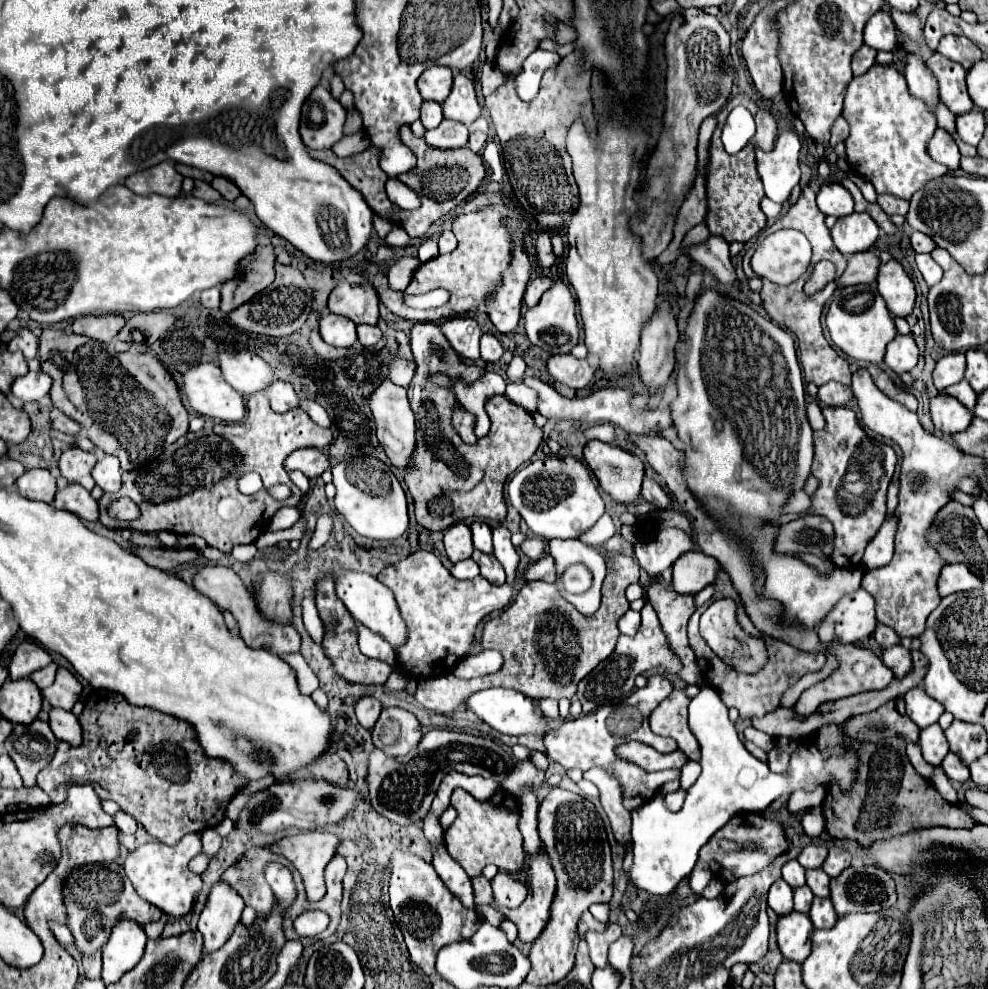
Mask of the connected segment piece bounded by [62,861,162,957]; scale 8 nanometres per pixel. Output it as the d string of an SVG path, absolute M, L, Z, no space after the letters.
M90 863L80 869L74 869L64 879L64 907L66 907L66 925L74 935L74 943L82 957L94 955L100 947L106 945L110 929L120 919L136 919L140 925L158 921L162 917L162 911L144 901L128 881L124 869L116 863Z

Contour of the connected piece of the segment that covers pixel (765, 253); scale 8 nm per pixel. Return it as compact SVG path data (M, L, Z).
M780 229L770 233L752 255L756 275L776 283L790 285L808 267L810 245L800 231Z

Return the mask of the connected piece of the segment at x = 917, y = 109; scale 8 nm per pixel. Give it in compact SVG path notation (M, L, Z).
M876 63L864 75L854 77L850 81L846 97L844 97L842 117L850 125L850 135L844 141L848 163L858 175L862 175L864 179L868 179L874 185L876 193L892 193L896 197L910 199L930 179L948 173L948 169L944 165L936 163L928 153L928 141L932 139L932 135L936 131L936 117L924 107L924 101L920 101L918 97L912 97L912 93L908 93L904 75L898 69L894 69L892 65Z

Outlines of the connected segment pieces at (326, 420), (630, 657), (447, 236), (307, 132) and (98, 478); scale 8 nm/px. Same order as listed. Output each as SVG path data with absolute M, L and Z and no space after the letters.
M302 399L302 401L300 401L300 409L302 409L304 413L308 413L308 417L310 417L316 425L320 425L320 427L330 427L330 417L328 417L328 413L326 413L316 401Z
M646 601L644 609L642 609L642 625L638 629L638 633L634 637L626 637L626 635L620 635L618 639L618 645L614 649L614 653L604 659L596 669L592 669L592 673L588 673L580 683L578 683L578 699L584 707L584 713L590 713L602 705L614 705L618 701L624 701L624 697L628 697L632 691L634 691L634 679L636 675L644 673L644 671L650 671L654 667L660 667L666 671L666 673L672 673L672 675L678 675L678 669L680 669L680 661L678 657L672 653L670 645L668 645L668 639L664 637L664 631L660 629L660 621L658 621L658 615L656 615L656 609L652 607L650 601Z
M444 230L439 237L439 254L452 252L457 247L457 239L451 230Z
M322 85L314 87L302 107L300 135L308 149L332 149L344 137L346 109Z
M102 455L92 469L92 477L96 485L102 487L102 491L110 491L110 493L120 489L120 475L122 475L120 463L112 455Z

